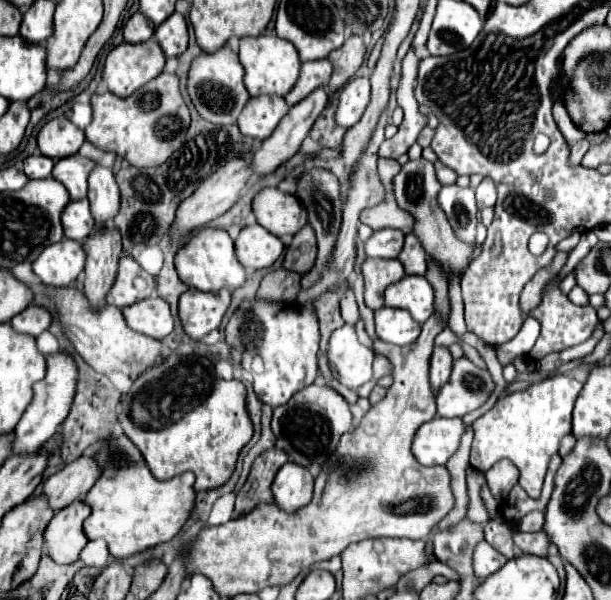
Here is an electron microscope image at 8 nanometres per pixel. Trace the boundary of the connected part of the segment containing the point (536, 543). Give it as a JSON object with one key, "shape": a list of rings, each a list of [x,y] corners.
{"shape":[[[543,530],[527,534],[527,532],[517,532],[515,534],[515,546],[525,552],[525,554],[535,554],[535,556],[547,556],[547,534]]]}

